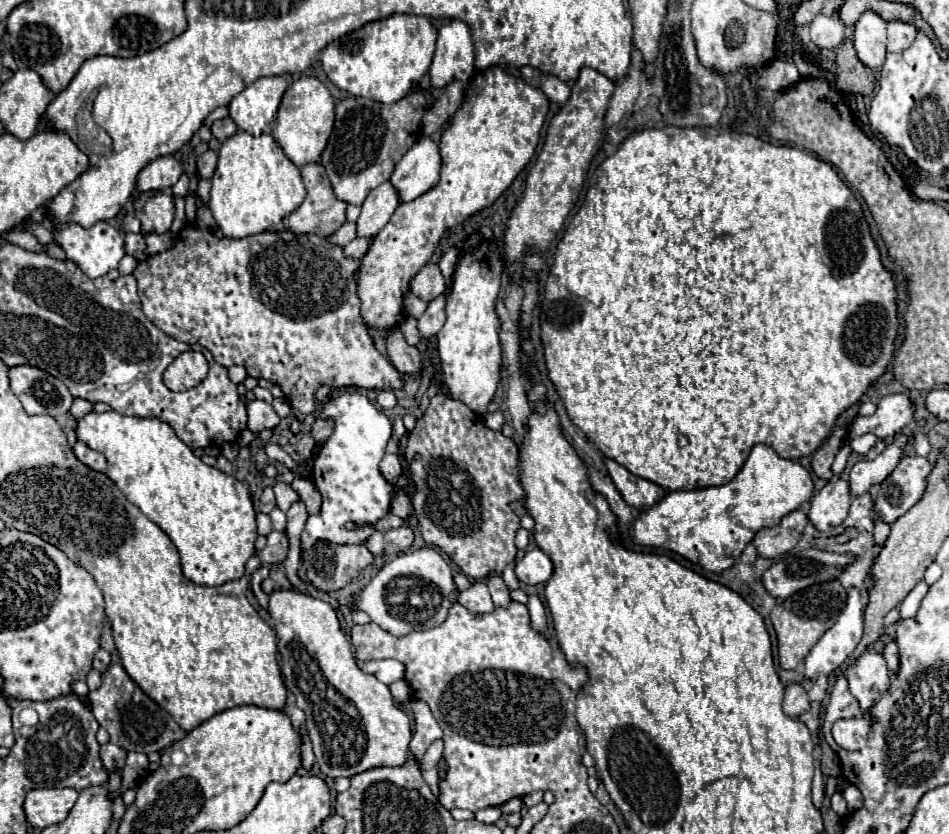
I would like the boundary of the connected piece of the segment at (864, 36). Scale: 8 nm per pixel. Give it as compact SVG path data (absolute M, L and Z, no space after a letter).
M865 11L855 23L853 45L857 49L857 57L869 69L879 69L883 65L885 41L887 41L887 23L875 11Z

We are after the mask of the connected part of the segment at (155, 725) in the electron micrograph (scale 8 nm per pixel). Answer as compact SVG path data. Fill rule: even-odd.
M109 665L101 679L101 687L89 691L89 701L97 723L105 727L111 735L111 743L127 751L139 751L149 755L155 751L163 751L165 747L175 741L181 741L187 735L187 731L183 731L165 709L161 709L149 695L141 691L141 687L125 673L123 665ZM117 703L121 703L123 707L117 709Z

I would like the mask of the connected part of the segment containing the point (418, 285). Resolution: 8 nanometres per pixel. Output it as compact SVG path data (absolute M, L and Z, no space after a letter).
M427 263L411 281L411 291L423 301L433 301L441 297L445 289L447 289L447 283L437 263Z

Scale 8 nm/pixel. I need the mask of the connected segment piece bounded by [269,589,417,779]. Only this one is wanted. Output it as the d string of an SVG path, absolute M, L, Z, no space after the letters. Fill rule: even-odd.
M293 589L273 591L269 595L269 613L275 623L279 651L283 655L285 685L297 697L299 709L307 717L307 733L313 743L315 759L325 777L355 777L377 767L403 767L405 763L417 763L417 757L409 751L411 723L409 717L393 703L391 691L385 683L377 681L359 669L353 657L351 643L341 631L337 613L327 601L311 595L297 593Z

